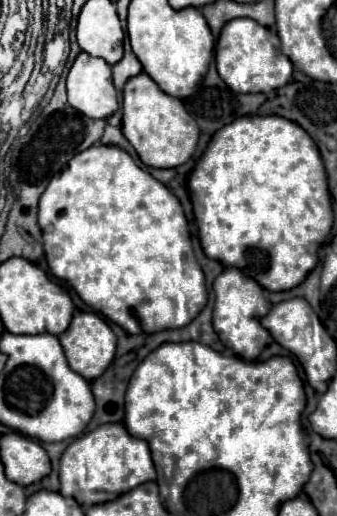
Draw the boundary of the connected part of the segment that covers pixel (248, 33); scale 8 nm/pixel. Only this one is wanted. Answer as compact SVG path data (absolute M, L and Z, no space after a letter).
M231 20L227 28L223 28L217 46L215 46L215 62L217 72L223 82L239 94L257 94L271 92L285 86L291 80L293 64L279 50L279 38L273 30L257 24L255 20Z

